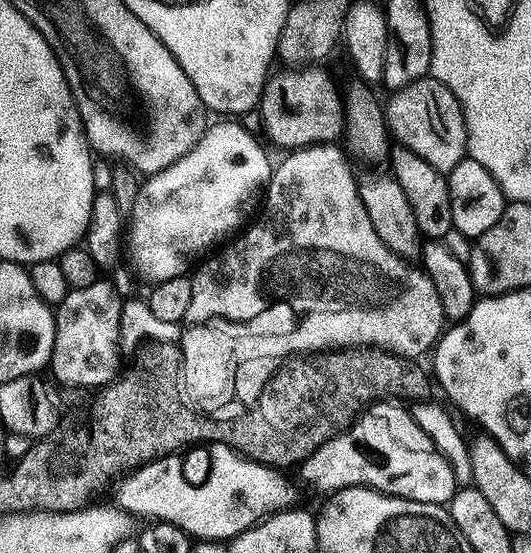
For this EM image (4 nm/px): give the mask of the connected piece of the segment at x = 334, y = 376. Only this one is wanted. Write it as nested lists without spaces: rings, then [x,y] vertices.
[[[336,348],[320,353],[316,358],[319,359],[315,366],[311,362],[303,362],[307,360],[288,360],[285,368],[281,368],[279,374],[273,376],[269,384],[265,384],[257,401],[246,411],[248,414],[244,418],[236,417],[230,423],[231,431],[225,435],[226,441],[244,458],[272,468],[298,467],[314,450],[321,448],[321,444],[348,429],[368,406],[384,400],[398,399],[398,394],[403,398],[411,398],[410,400],[423,400],[430,395],[427,393],[431,386],[433,390],[428,371],[426,374],[419,364],[412,364],[395,354],[374,348]]]

